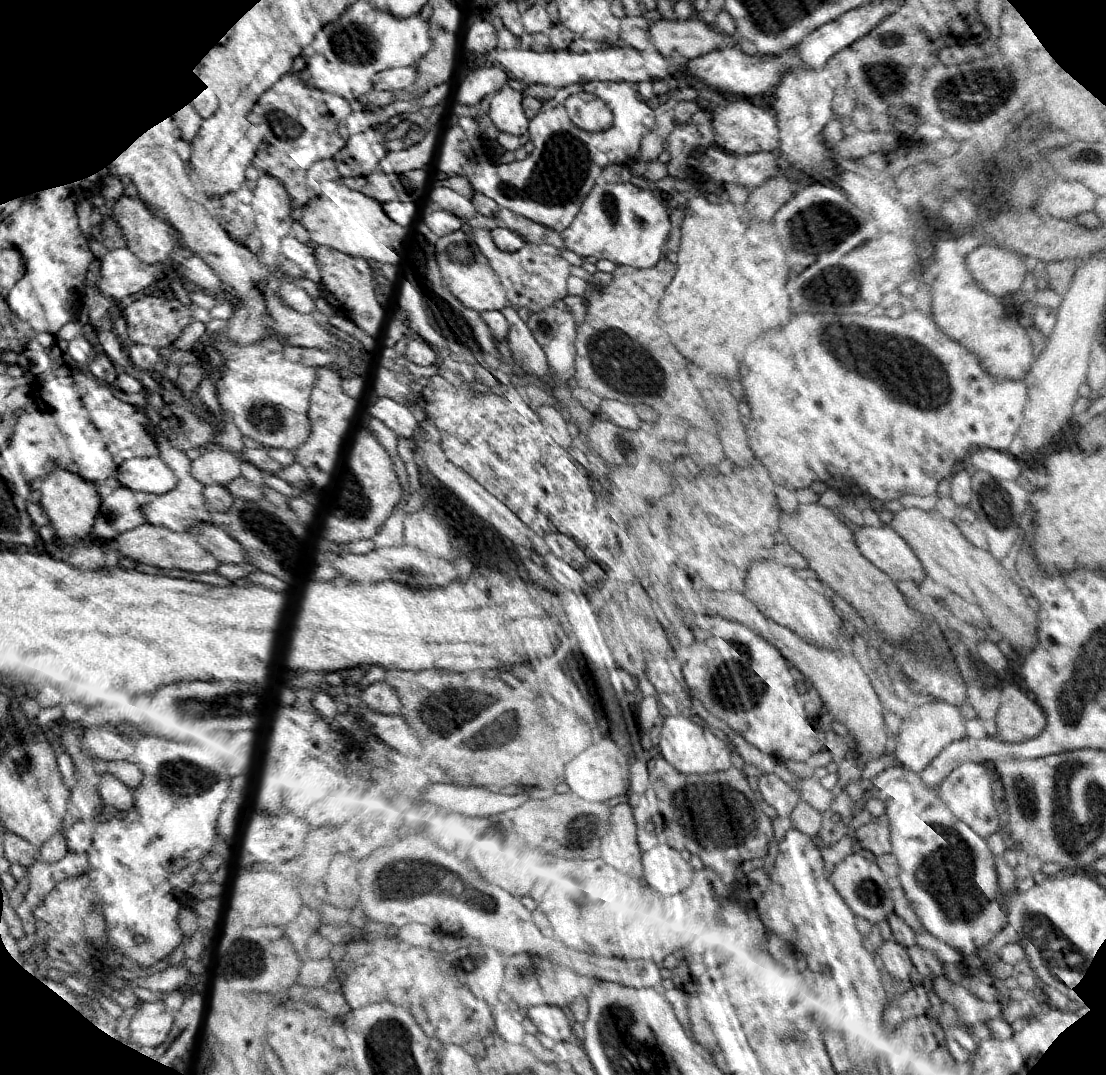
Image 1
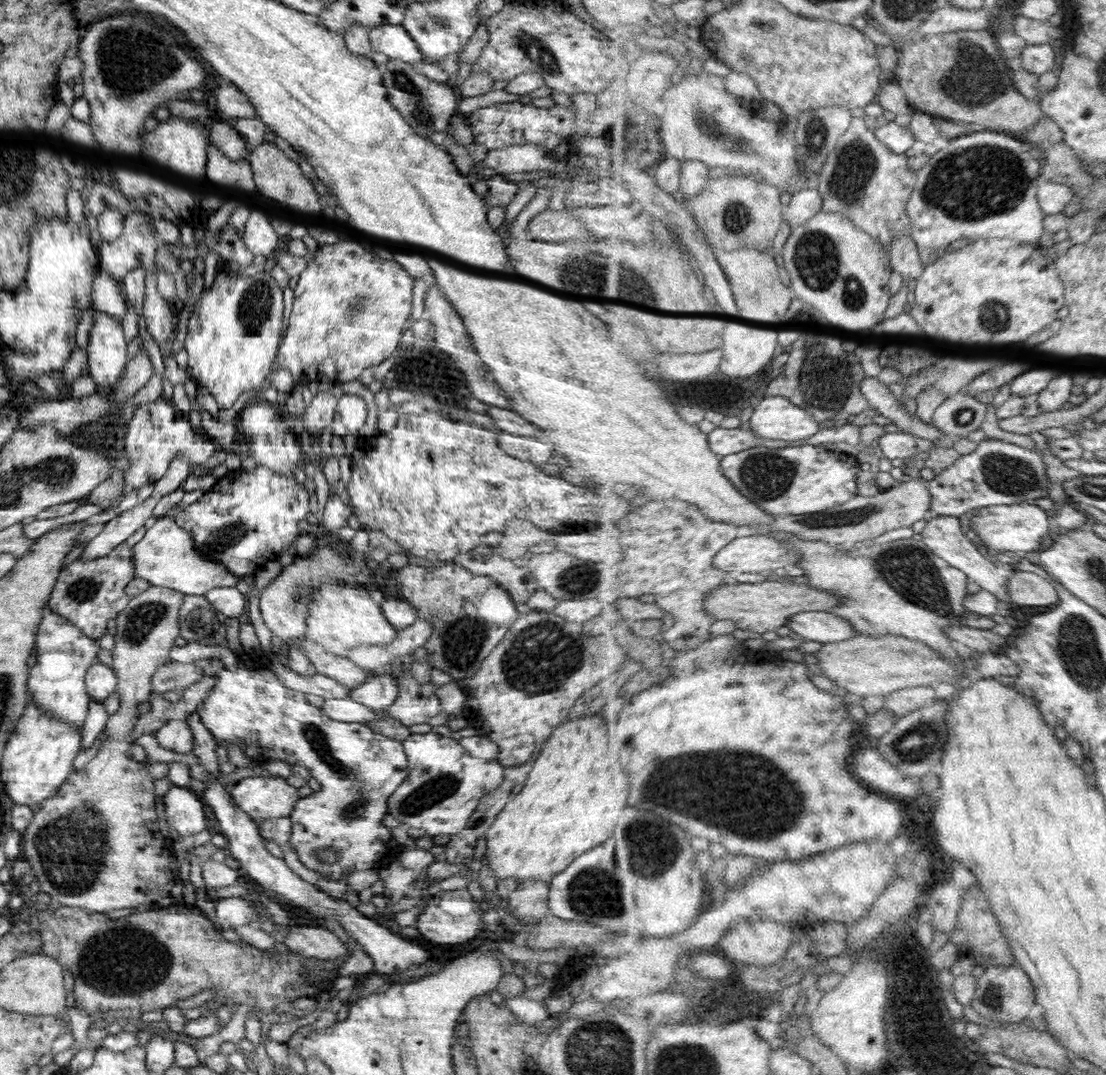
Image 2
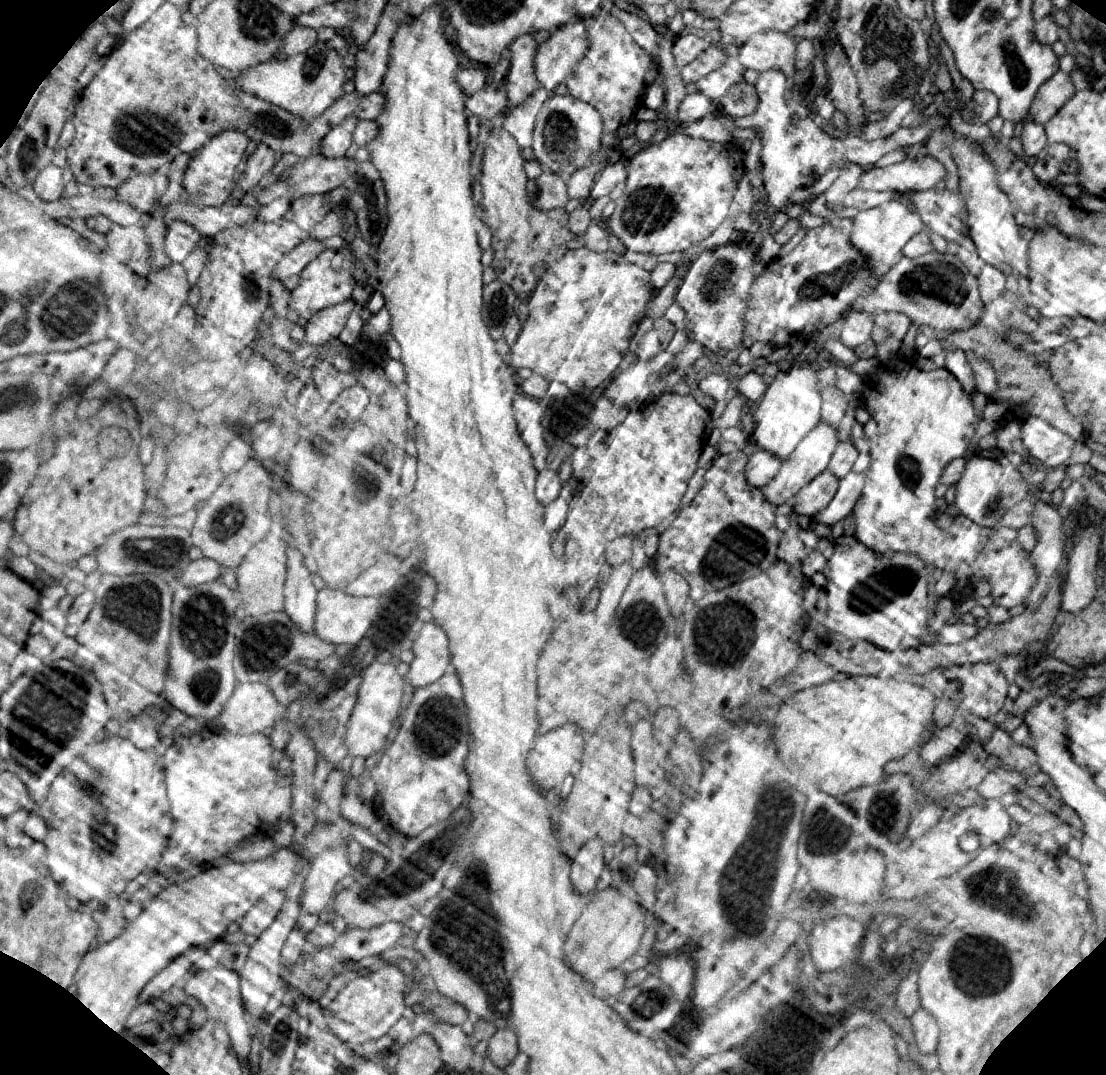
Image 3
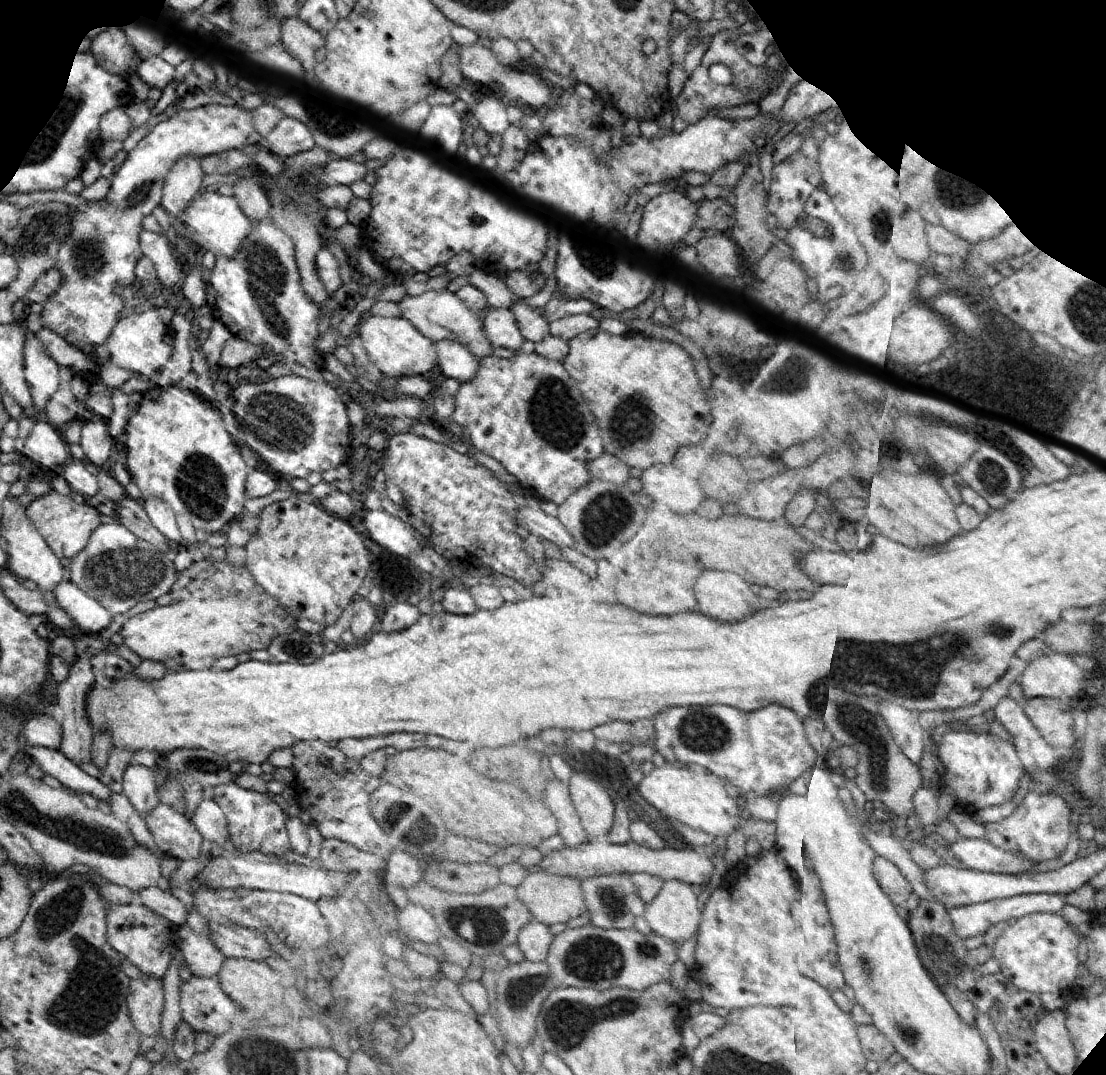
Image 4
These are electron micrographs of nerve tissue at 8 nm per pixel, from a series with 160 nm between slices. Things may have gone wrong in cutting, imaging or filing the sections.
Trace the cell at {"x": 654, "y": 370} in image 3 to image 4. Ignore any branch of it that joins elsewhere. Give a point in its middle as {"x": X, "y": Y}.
{"x": 390, "y": 530}

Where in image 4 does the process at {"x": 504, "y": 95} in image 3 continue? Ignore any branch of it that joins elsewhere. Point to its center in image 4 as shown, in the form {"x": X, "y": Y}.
{"x": 76, "y": 734}

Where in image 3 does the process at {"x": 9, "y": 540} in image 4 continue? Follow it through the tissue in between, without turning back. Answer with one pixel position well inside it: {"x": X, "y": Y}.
{"x": 555, "y": 58}

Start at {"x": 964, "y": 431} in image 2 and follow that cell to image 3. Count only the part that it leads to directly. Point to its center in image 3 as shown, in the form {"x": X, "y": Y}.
{"x": 257, "y": 921}

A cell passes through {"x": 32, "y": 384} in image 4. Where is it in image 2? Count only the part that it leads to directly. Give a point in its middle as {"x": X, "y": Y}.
{"x": 108, "y": 350}

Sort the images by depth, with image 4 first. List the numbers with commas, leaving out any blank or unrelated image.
4, 3, 2, 1

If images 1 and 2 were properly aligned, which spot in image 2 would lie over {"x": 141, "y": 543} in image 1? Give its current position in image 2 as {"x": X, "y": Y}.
{"x": 261, "y": 159}

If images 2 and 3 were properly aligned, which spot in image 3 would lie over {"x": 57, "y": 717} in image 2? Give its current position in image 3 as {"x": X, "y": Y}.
{"x": 1050, "y": 287}

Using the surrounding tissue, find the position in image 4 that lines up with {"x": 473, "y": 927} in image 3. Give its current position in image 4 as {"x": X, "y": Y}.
{"x": 915, "y": 657}

